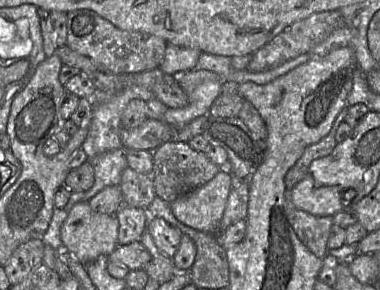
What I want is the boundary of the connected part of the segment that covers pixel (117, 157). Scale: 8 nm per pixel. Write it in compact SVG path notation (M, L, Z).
M124 147L101 153L88 161L94 170L94 184L88 190L88 197L107 186L118 185L123 170L128 167Z

